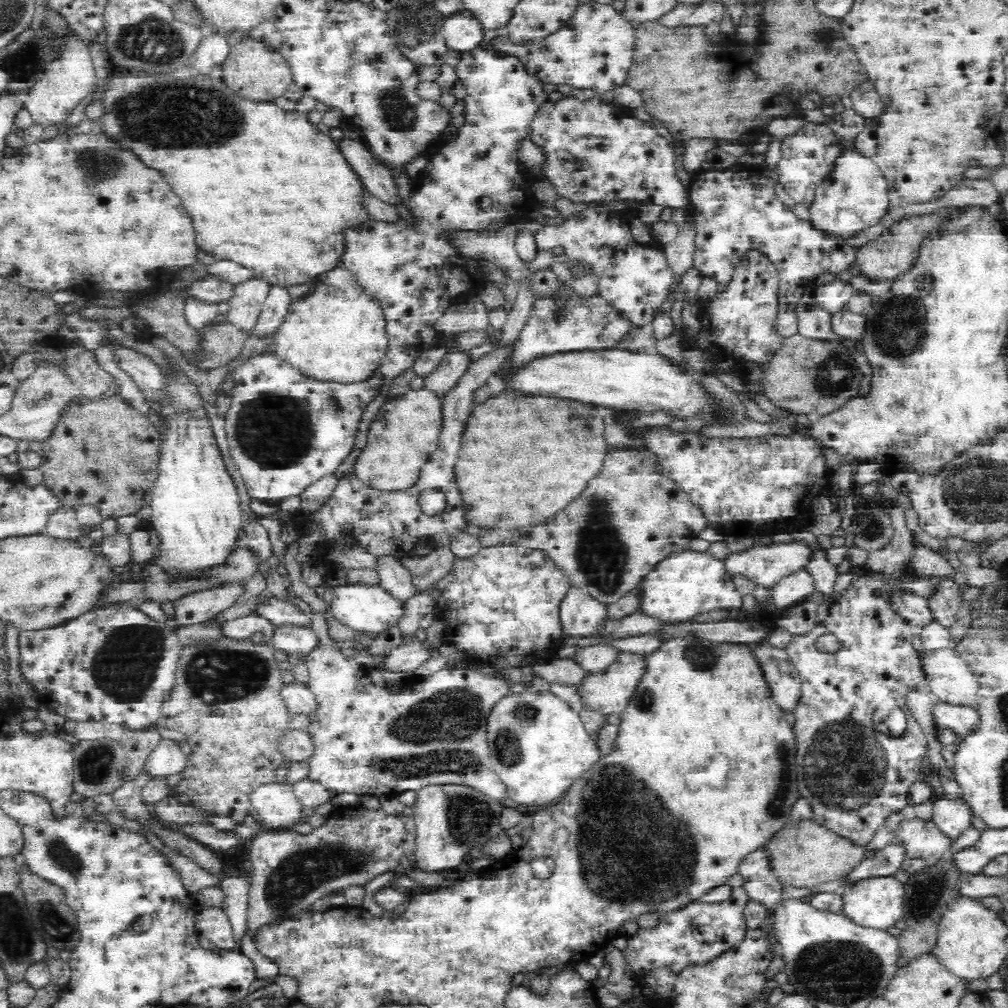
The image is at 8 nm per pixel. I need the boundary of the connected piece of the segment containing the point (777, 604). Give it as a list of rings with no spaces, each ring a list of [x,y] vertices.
[[[800,569],[781,578],[773,586],[773,609],[785,609],[810,599],[815,589],[814,577],[808,569]]]

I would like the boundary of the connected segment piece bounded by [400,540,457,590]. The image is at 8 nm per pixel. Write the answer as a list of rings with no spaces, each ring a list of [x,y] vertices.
[[[451,540],[449,544],[440,544],[434,552],[423,557],[414,554],[401,557],[402,564],[411,572],[414,586],[419,590],[426,590],[428,586],[437,584],[447,574],[454,570],[455,558],[452,552]]]

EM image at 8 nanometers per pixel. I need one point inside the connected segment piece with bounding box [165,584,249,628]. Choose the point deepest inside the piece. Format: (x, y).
(192, 609)

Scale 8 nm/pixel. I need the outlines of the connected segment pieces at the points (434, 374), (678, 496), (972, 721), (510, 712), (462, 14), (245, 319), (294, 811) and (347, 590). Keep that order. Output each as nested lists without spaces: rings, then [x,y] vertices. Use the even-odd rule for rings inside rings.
[[[471,349],[468,351],[446,352],[438,364],[426,374],[425,387],[442,394],[456,384],[456,380],[467,371],[470,364]]]
[[[612,444],[608,446],[600,474],[588,482],[586,490],[578,498],[547,519],[546,523],[502,531],[499,544],[544,551],[568,576],[571,586],[584,589],[602,604],[611,605],[638,585],[661,560],[673,552],[688,550],[690,540],[708,528],[708,523],[707,516],[699,506],[692,504],[688,493],[658,471],[657,457],[652,451],[641,451],[632,444]]]
[[[936,704],[934,709],[935,727],[954,731],[962,742],[968,736],[978,731],[982,717],[977,708],[968,705]]]
[[[509,690],[501,700],[492,706],[487,717],[487,747],[489,760],[496,774],[504,783],[505,797],[516,805],[552,805],[558,801],[570,784],[580,778],[601,757],[596,736],[588,733],[588,728],[578,713],[563,699],[552,692],[512,692]]]
[[[463,9],[445,17],[441,26],[441,35],[444,37],[445,45],[450,50],[456,50],[461,54],[466,54],[468,51],[479,51],[479,44],[484,38],[485,29],[481,22],[474,17],[468,9]]]
[[[254,277],[233,285],[232,296],[228,300],[228,321],[238,328],[250,330],[257,322],[270,287],[266,279]]]
[[[279,780],[260,784],[249,793],[249,802],[260,816],[260,823],[269,828],[288,829],[303,821],[306,811],[294,795],[292,785]]]
[[[346,584],[334,588],[330,612],[338,622],[375,638],[384,630],[398,626],[405,613],[403,602],[403,599],[392,596],[379,584]]]

